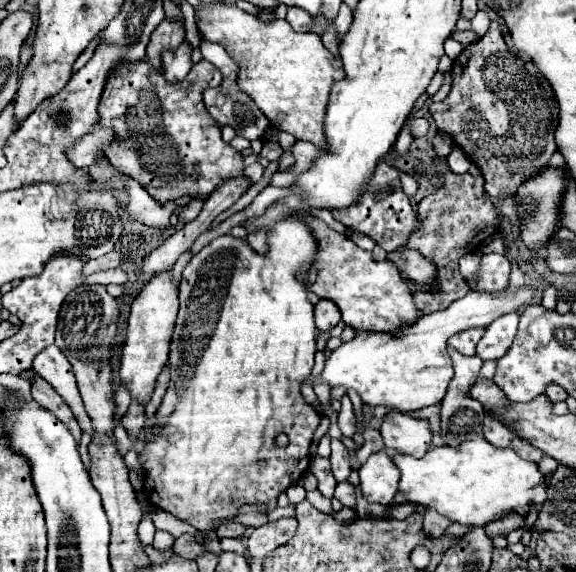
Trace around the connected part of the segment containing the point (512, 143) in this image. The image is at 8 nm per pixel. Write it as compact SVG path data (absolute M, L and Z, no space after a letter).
M493 21L487 35L469 45L459 59L453 61L451 93L445 97L445 101L431 105L431 115L437 129L447 131L455 139L455 145L477 161L475 165L479 165L485 179L485 191L491 197L511 197L517 187L525 179L533 177L537 169L545 167L551 155L557 151L555 129L559 125L559 109L553 89L533 61L525 61L509 51L503 41L503 27L499 21Z

